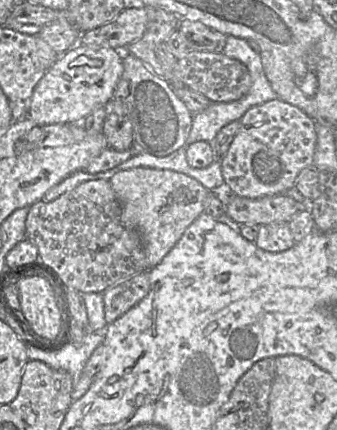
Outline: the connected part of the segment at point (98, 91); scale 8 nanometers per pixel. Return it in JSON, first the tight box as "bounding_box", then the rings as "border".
{"bounding_box":[28,44,124,125],"border":[[[76,44],[58,57],[34,88],[28,117],[39,125],[82,123],[95,109],[104,107],[112,99],[124,70],[122,57],[123,50],[108,47],[91,48]]]}

